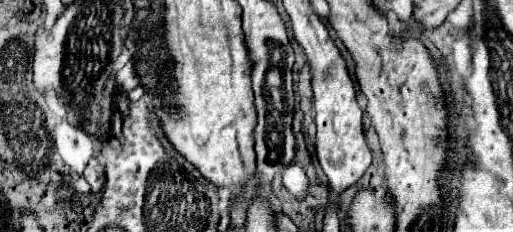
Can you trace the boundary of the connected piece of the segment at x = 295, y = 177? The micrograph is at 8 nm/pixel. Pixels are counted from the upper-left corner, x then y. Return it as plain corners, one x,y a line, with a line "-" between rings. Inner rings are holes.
290,163
288,169
284,169
284,173
282,173
282,181
284,181
284,187
296,199
304,199
306,189
308,189
308,177
306,177
306,173
304,173
304,169
300,165

